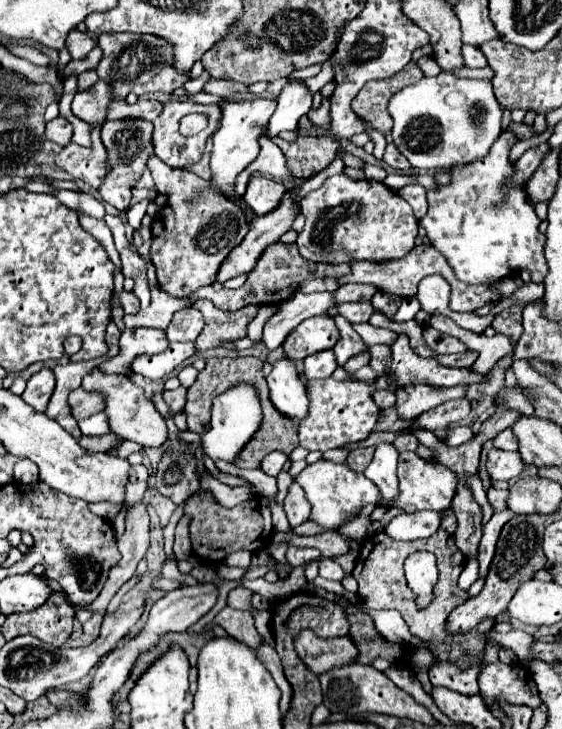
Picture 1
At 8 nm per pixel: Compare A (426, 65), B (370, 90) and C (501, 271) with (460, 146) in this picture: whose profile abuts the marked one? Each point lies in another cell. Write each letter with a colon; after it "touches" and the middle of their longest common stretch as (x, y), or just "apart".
A: touches (432, 76)
B: touches (392, 95)
C: touches (477, 159)

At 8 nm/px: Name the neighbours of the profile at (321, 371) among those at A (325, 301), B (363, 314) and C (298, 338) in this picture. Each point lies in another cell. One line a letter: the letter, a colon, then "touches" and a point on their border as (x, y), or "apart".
A: apart
B: apart
C: touches (318, 352)

